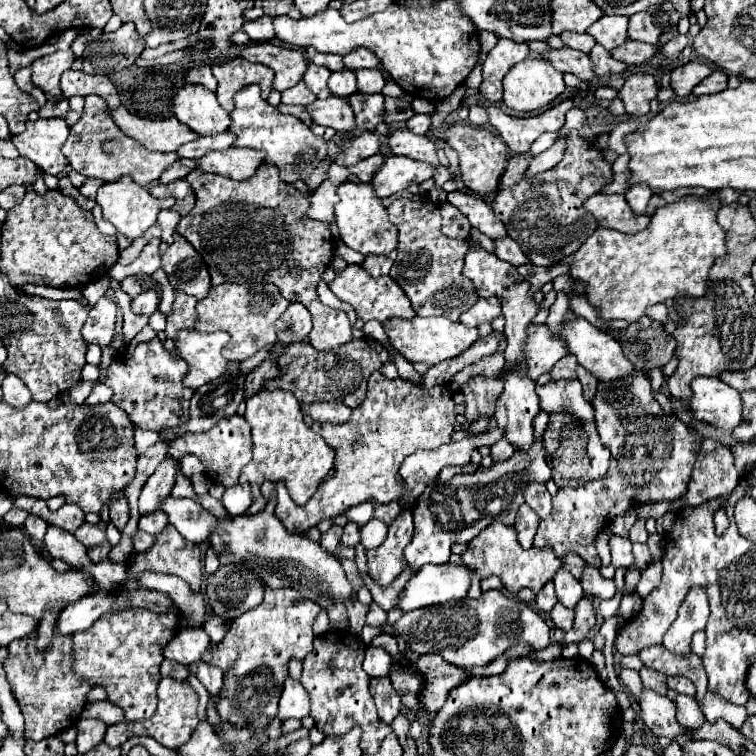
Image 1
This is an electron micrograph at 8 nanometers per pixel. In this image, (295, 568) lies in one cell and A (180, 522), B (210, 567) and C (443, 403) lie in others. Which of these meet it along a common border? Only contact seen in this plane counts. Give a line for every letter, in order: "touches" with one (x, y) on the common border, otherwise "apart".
A: touches (212, 530)
B: touches (215, 552)
C: touches (280, 520)

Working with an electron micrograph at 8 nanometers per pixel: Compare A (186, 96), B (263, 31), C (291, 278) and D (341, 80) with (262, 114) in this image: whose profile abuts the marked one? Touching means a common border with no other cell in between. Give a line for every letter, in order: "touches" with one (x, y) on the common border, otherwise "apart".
A: touches (230, 120)
B: apart
C: touches (276, 168)
D: apart

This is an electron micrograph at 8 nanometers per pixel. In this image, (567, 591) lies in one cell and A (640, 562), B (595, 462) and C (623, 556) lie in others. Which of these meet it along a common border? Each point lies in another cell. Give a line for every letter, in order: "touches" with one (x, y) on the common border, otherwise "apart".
A: apart
B: apart
C: apart

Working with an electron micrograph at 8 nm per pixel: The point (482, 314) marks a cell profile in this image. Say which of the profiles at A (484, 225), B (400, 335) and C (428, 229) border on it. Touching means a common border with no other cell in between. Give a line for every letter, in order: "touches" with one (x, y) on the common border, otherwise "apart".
A: apart
B: touches (467, 325)
C: touches (467, 309)

